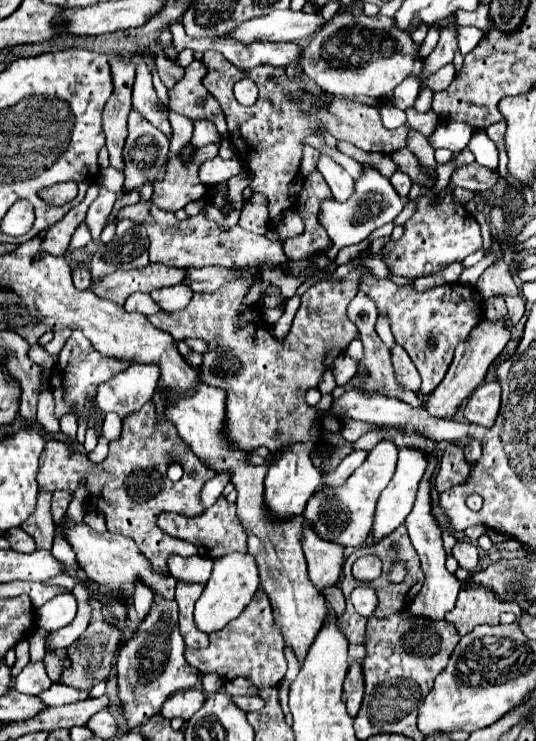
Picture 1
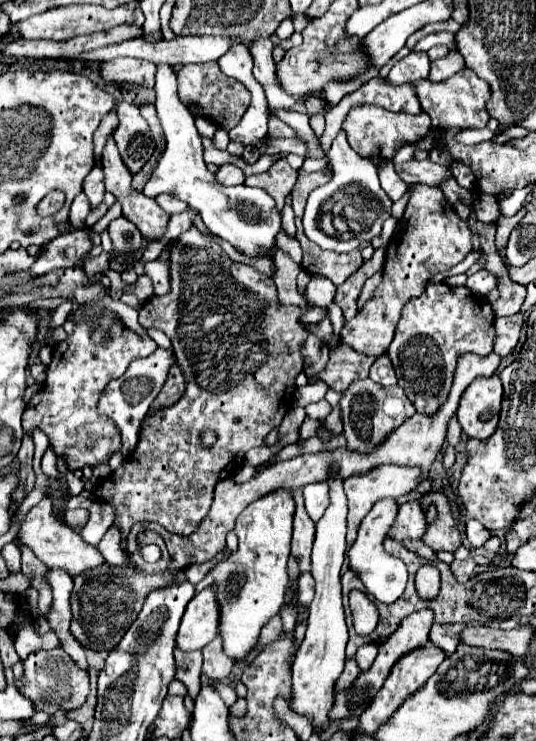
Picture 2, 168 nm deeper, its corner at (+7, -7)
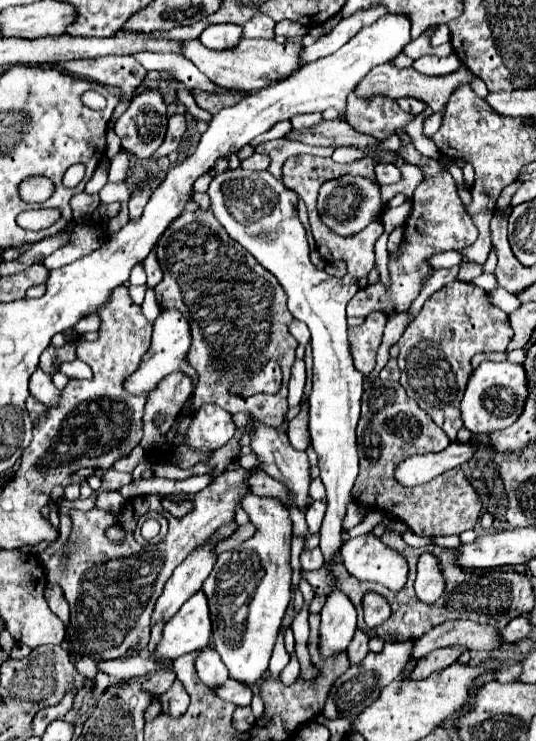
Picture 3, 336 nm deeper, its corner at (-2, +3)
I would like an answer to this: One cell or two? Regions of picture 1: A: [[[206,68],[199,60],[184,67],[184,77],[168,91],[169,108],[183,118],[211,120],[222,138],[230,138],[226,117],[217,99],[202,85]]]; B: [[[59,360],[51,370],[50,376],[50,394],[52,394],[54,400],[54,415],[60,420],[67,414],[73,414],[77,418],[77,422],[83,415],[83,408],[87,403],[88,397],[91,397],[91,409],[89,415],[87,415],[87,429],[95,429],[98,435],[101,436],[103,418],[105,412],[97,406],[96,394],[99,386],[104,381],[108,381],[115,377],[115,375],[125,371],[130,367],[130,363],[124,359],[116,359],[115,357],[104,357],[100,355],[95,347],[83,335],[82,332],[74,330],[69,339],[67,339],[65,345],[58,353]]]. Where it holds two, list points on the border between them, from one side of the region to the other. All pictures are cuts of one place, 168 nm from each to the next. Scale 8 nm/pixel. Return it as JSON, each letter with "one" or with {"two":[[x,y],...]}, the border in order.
{"A":"one","B":"one"}

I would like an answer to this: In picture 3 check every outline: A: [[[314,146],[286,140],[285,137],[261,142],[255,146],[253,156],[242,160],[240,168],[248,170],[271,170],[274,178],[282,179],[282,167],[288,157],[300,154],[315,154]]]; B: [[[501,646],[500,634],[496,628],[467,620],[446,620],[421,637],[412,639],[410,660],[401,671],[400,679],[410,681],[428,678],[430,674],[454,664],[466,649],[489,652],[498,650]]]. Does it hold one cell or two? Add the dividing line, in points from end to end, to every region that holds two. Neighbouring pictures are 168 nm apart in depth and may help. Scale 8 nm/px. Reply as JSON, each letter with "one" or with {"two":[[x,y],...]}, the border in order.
{"A":{"two":[[255,153],[268,154],[271,159],[271,169]]},"B":{"two":[[465,649],[457,644],[438,647],[419,658],[412,670],[403,678]]}}

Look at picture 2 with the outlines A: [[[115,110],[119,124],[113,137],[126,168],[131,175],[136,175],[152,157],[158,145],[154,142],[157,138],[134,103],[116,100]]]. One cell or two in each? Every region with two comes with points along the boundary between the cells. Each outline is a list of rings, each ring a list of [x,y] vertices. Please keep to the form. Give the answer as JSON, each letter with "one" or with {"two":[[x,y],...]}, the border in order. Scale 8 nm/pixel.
{"A":"one"}

